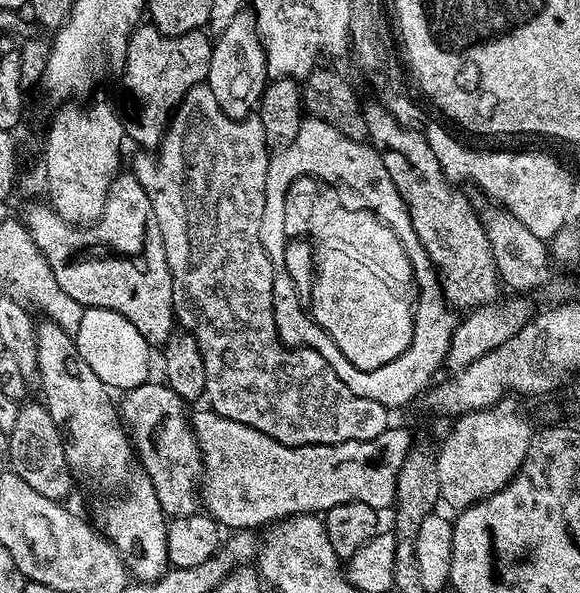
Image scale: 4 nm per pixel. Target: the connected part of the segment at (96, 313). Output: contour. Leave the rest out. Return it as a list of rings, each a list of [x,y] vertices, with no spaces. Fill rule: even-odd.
[[[86,309],[77,345],[79,355],[85,360],[85,364],[89,364],[89,368],[97,372],[100,380],[116,391],[117,389],[119,392],[132,390],[145,384],[152,377],[151,353],[153,353],[153,347],[151,343],[145,340],[145,336],[141,336],[141,332],[137,332],[137,328],[131,321],[117,312]]]

